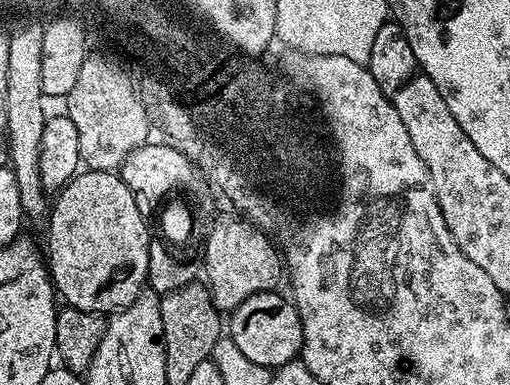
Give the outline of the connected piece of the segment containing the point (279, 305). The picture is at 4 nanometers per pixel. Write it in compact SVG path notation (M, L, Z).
M276 290L255 293L255 297L247 297L243 305L239 305L228 316L228 338L239 347L243 356L256 365L276 369L296 360L303 345L303 325L293 304L292 298L277 295Z

